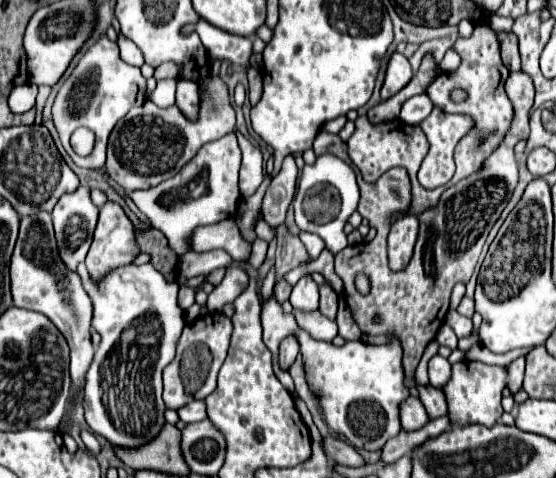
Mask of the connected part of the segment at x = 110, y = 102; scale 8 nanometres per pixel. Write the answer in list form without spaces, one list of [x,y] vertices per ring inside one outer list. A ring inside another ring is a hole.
[[[102,38],[88,48],[82,50],[82,58],[70,78],[62,84],[62,88],[56,94],[52,114],[54,114],[54,126],[58,128],[60,140],[66,148],[66,152],[72,156],[72,160],[82,168],[104,168],[106,164],[106,146],[108,136],[114,130],[116,122],[126,116],[126,112],[138,104],[144,104],[146,100],[146,78],[142,76],[140,68],[126,64],[120,58],[118,46],[110,42],[108,38]],[[76,128],[90,128],[96,134],[96,144],[90,156],[78,156],[74,148],[70,146],[70,136]]]

